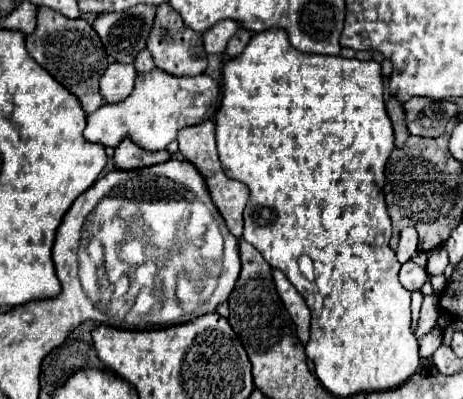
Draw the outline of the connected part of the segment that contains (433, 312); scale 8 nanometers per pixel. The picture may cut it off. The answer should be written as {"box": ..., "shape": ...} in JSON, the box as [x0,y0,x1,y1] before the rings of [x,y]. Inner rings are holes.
{"box":[415,294,437,338],"shape":[[[431,294],[431,296],[423,296],[419,328],[417,328],[415,336],[417,336],[417,338],[421,338],[421,336],[423,336],[423,334],[427,334],[429,330],[433,330],[435,322],[437,322],[437,298],[435,298],[435,294]]]}

